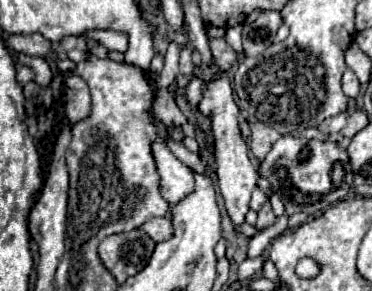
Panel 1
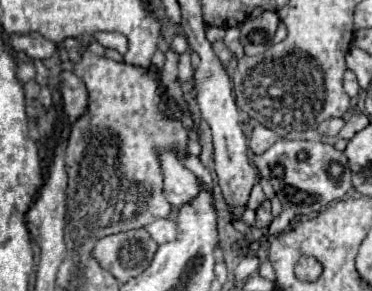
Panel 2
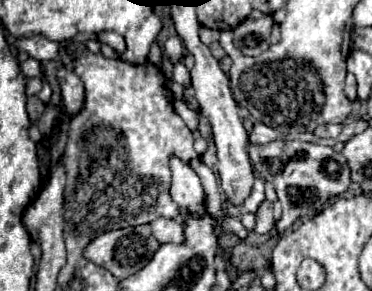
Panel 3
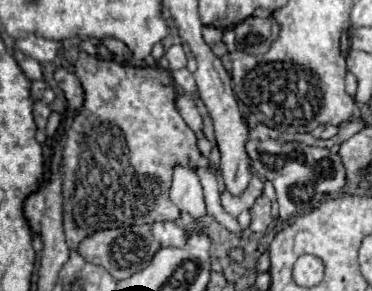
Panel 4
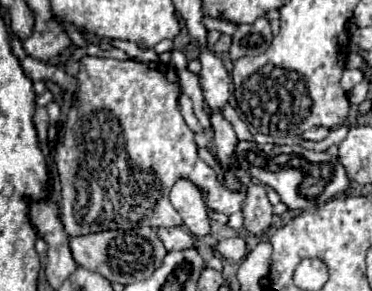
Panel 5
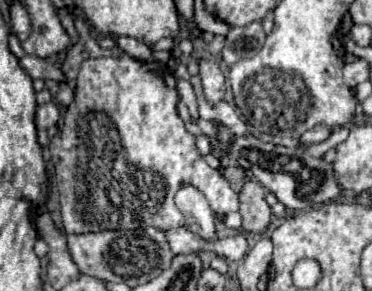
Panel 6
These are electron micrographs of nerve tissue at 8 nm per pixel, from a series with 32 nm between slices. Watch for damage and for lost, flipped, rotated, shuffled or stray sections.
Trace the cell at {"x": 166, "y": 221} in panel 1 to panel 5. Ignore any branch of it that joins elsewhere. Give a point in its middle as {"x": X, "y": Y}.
{"x": 176, "y": 239}

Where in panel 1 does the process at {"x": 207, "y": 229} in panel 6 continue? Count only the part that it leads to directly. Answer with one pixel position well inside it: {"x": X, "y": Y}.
{"x": 176, "y": 180}

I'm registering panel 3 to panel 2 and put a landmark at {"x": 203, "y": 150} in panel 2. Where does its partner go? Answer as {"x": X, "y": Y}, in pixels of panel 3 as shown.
{"x": 205, "y": 146}

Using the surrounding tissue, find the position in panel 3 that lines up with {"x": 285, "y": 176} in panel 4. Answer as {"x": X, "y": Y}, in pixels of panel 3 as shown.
{"x": 287, "y": 178}

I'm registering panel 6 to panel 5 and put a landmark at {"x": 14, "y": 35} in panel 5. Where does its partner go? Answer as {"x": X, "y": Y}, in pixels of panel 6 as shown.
{"x": 13, "y": 36}

